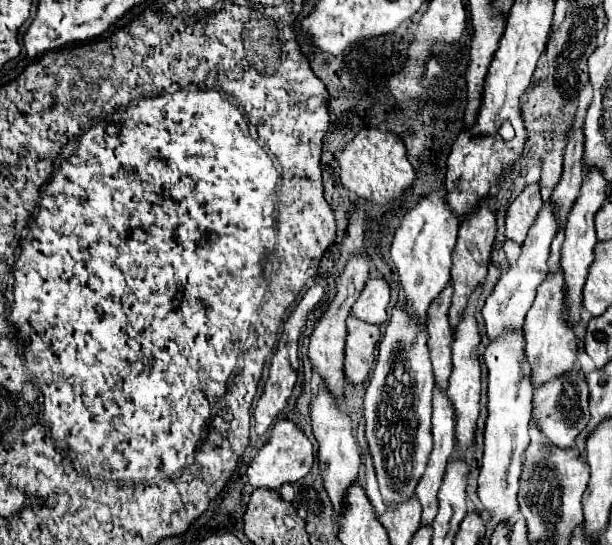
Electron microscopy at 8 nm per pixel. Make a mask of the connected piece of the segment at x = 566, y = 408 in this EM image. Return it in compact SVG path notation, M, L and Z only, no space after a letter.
M574 368L568 374L546 382L544 386L534 390L534 408L532 408L532 422L536 428L548 438L548 444L568 450L574 446L574 438L584 430L584 426L590 420L588 412L588 386L586 386L586 376L582 370Z

